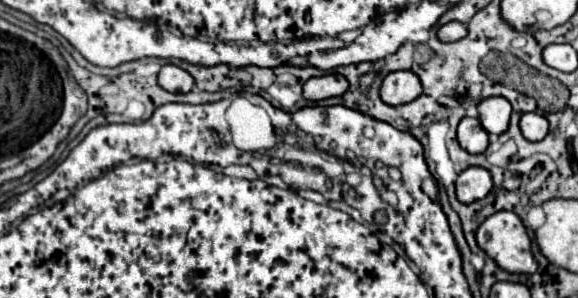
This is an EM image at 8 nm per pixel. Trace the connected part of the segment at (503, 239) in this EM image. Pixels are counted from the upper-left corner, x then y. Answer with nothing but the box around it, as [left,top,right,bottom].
[476,210,538,274]

